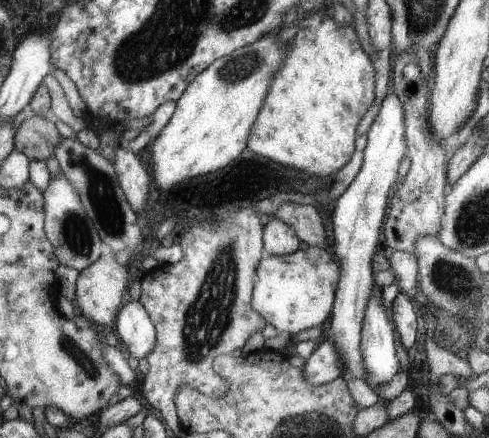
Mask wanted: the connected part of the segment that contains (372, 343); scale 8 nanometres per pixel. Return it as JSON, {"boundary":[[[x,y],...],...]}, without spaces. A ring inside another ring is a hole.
{"boundary":[[[377,285],[366,309],[362,331],[362,352],[368,372],[366,383],[373,389],[388,384],[400,369],[394,329],[383,305],[382,288]]]}

